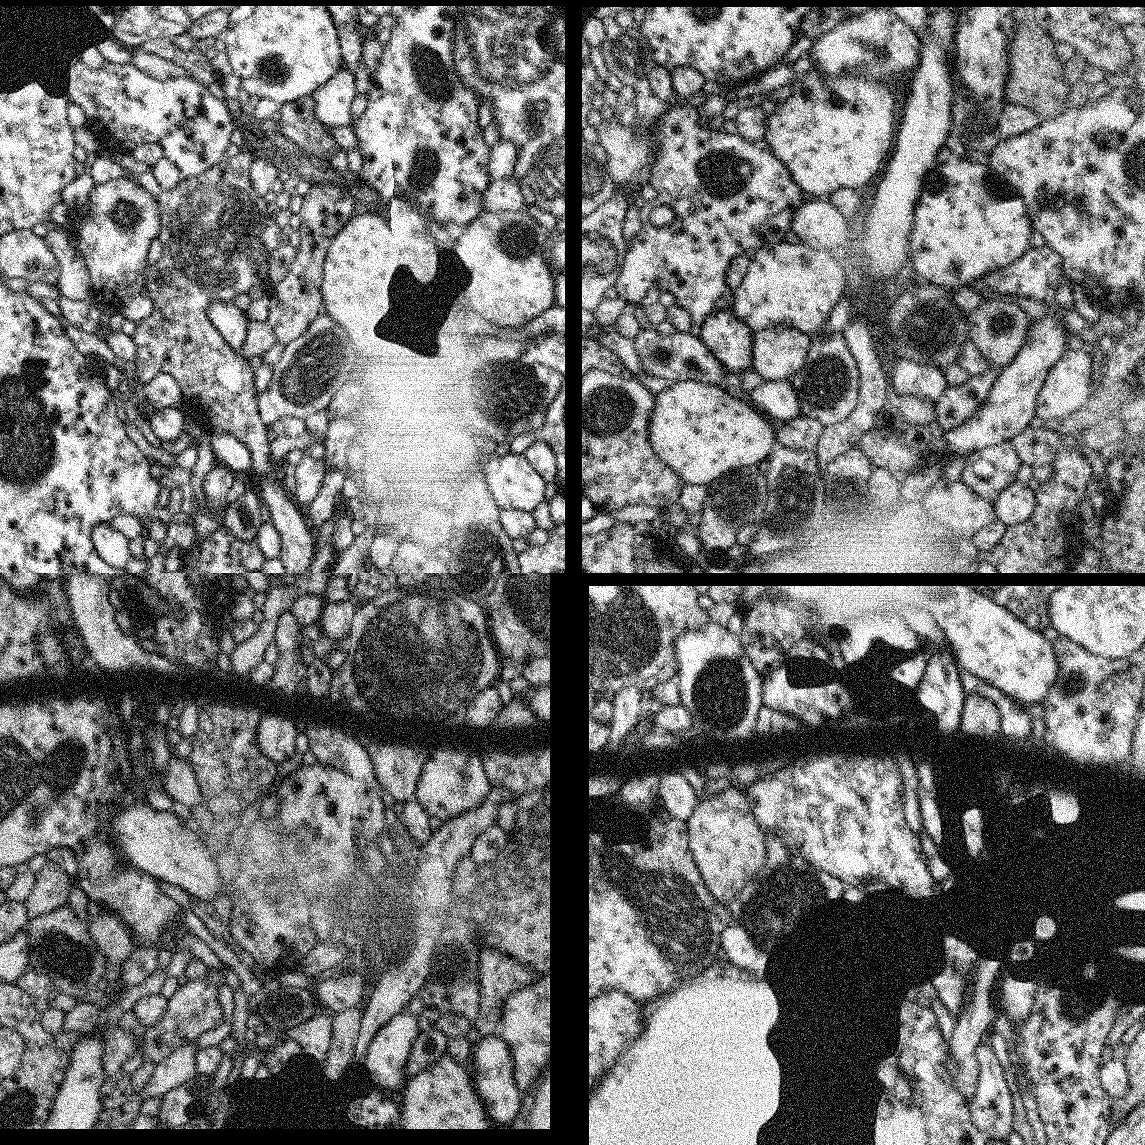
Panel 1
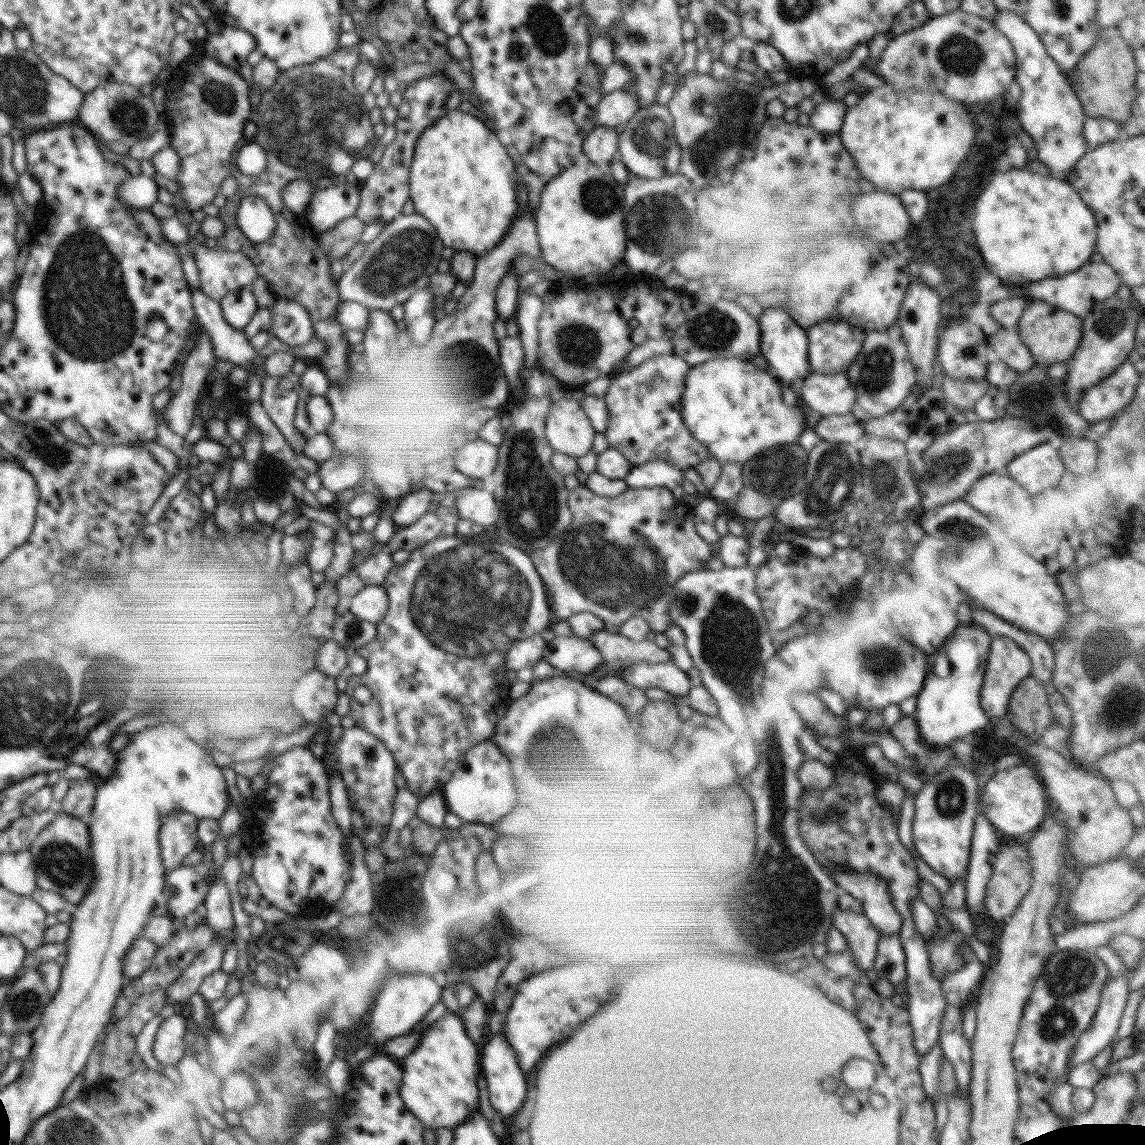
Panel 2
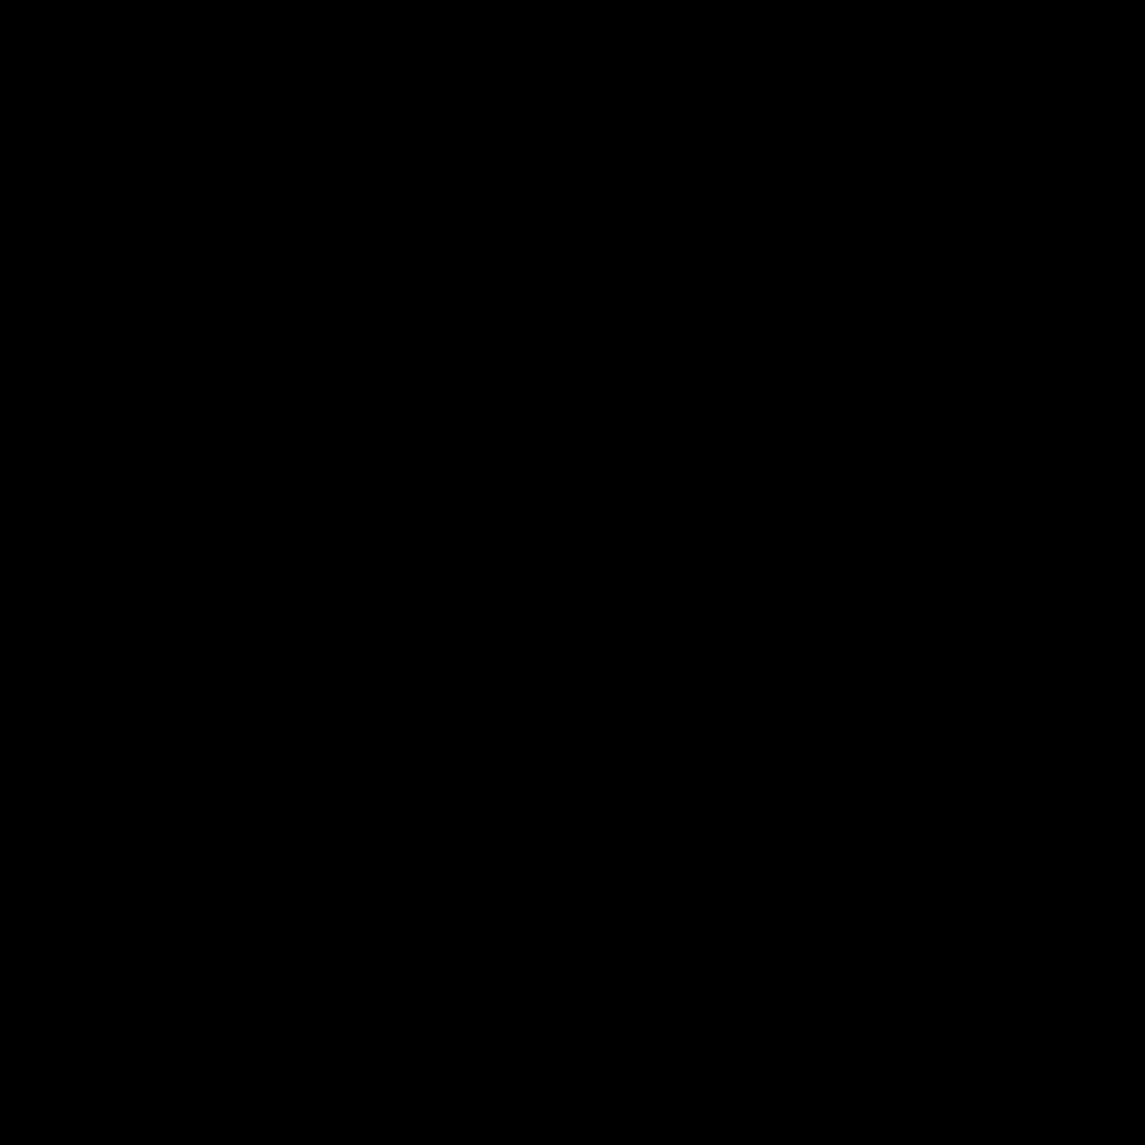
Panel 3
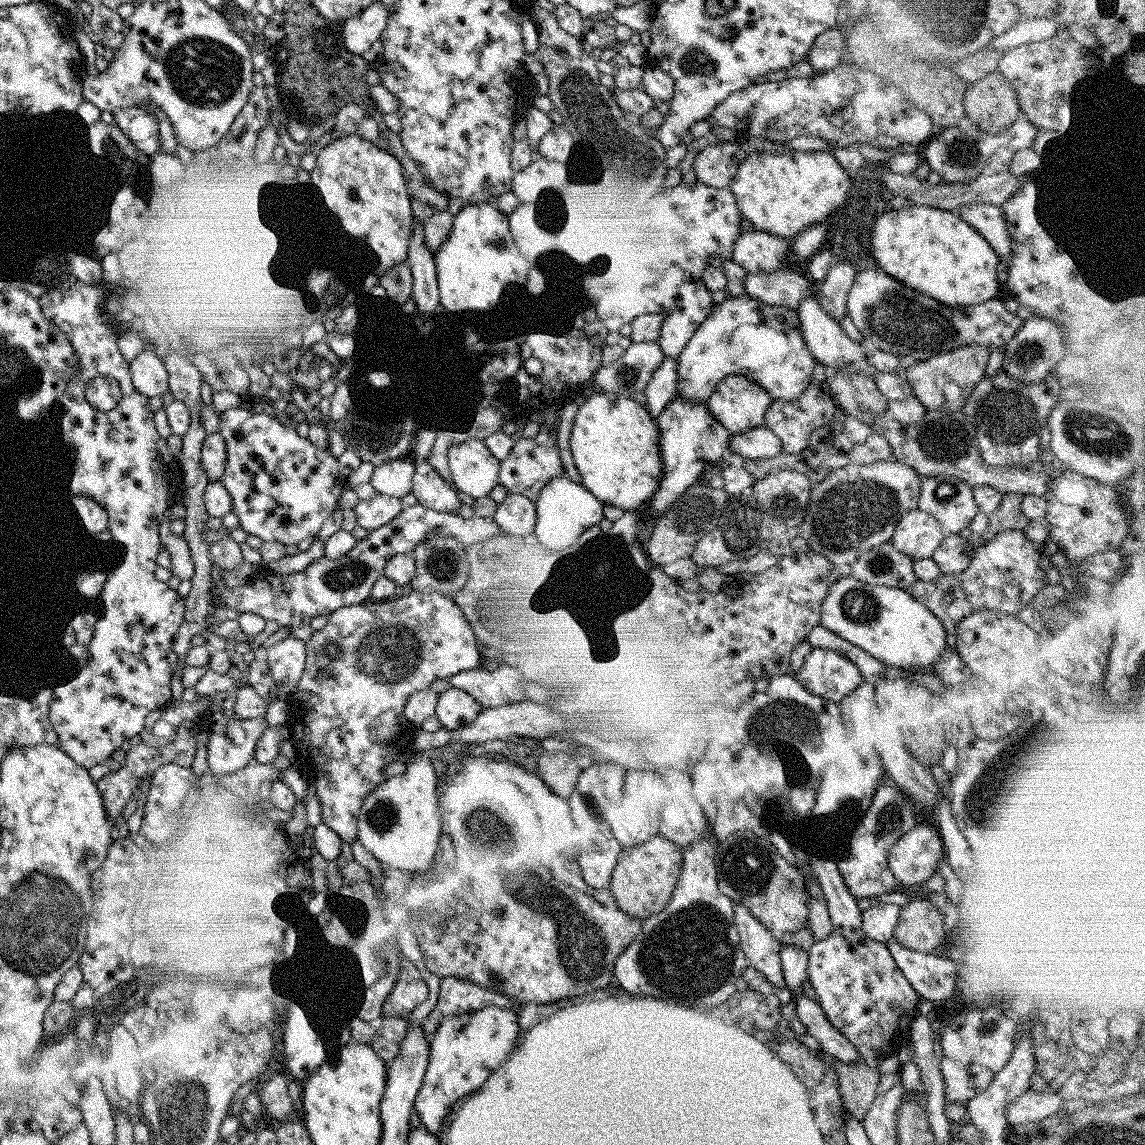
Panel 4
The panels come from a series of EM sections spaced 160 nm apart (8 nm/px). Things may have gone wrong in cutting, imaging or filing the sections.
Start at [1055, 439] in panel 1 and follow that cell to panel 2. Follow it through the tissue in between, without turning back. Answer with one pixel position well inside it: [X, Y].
[1079, 454]

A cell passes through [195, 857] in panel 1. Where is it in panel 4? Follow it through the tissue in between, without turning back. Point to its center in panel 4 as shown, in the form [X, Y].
[53, 821]

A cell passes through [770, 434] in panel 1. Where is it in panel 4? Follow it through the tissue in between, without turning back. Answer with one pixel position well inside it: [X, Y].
[615, 443]

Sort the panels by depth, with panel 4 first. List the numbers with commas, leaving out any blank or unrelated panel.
4, 2, 1

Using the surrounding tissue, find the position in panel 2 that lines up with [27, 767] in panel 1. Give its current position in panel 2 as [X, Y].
[66, 694]

